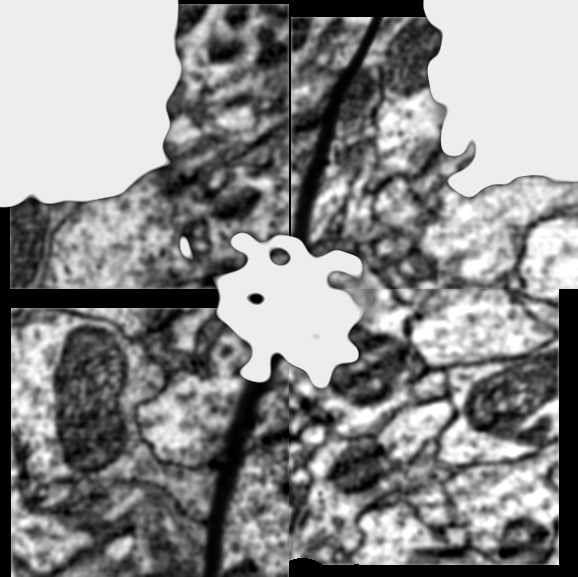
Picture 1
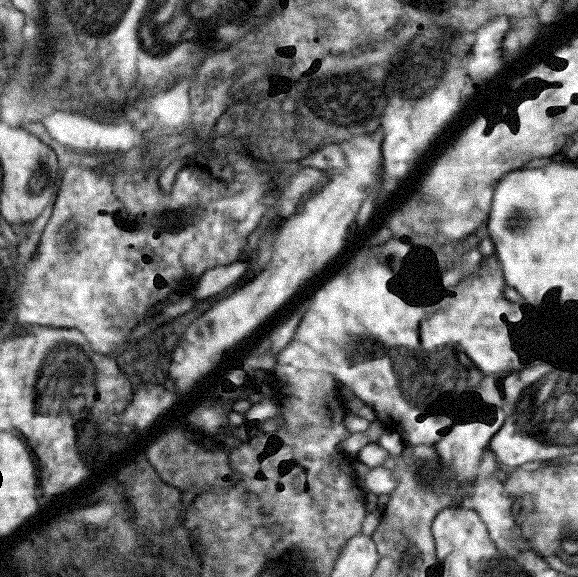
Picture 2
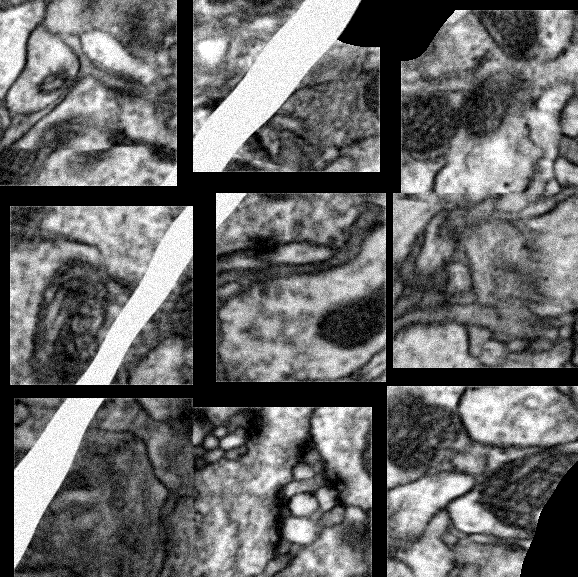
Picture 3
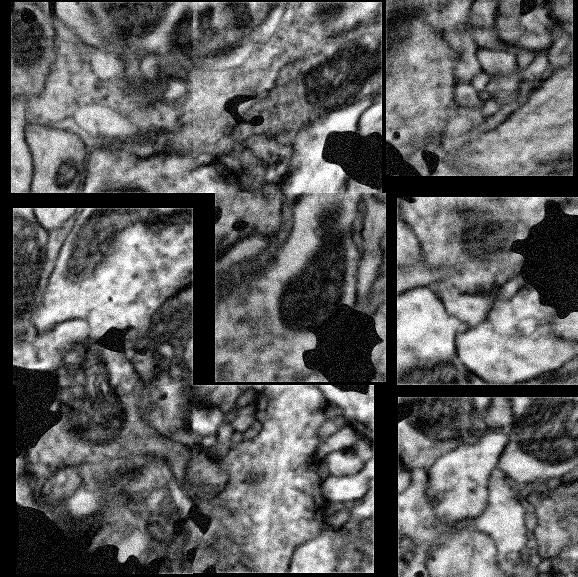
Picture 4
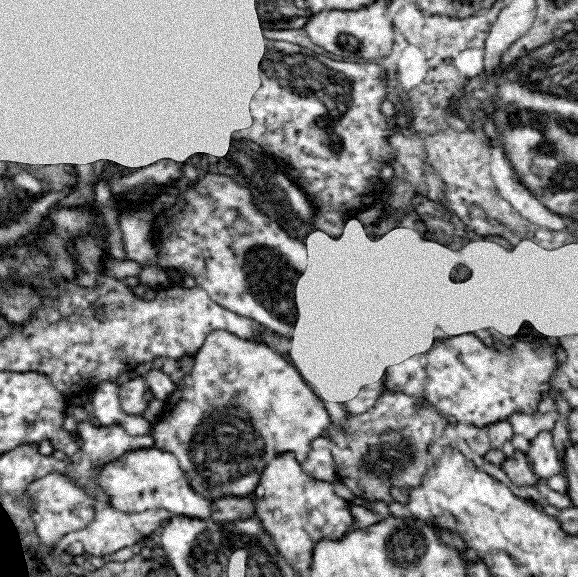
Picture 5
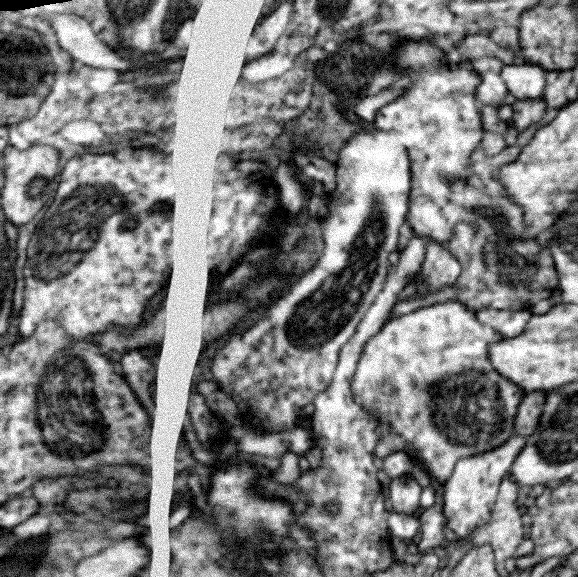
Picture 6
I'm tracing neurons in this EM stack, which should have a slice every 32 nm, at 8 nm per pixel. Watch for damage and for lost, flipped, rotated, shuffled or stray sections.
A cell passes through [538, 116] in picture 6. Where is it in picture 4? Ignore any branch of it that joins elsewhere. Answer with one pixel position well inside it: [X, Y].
[503, 89]

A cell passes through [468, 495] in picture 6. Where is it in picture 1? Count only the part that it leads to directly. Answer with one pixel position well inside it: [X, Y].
[416, 425]

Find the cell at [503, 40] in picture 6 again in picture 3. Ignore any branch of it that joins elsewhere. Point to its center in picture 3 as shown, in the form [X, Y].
[575, 113]

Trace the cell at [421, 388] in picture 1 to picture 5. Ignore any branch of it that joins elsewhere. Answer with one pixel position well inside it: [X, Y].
[228, 509]

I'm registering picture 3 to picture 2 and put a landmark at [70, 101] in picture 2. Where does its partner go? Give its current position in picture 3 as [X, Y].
[111, 25]

